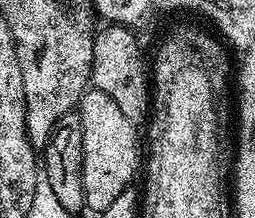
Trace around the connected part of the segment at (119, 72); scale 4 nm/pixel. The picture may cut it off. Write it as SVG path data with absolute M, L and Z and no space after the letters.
M104 25L92 37L92 77L91 86L106 93L118 104L118 110L126 116L126 121L143 124L150 115L150 67L144 64L144 51L136 40L137 32L130 27Z

